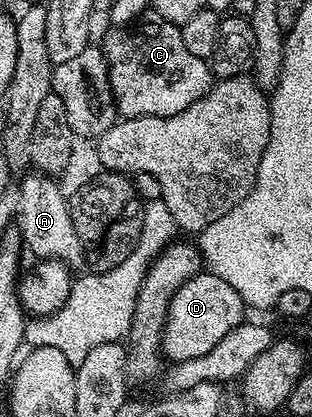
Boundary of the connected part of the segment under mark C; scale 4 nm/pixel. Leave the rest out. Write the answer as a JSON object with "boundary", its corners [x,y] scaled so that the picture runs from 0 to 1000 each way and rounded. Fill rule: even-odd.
{"boundary":[[[503,53],[503,65],[474,65],[433,84],[423,70],[359,70],[327,101],[333,134],[346,139],[346,182],[359,206],[359,228],[372,235],[375,269],[394,283],[429,281],[545,281],[558,271],[583,271],[622,242],[635,242],[679,211],[686,182],[670,144],[622,137],[622,127],[583,108],[583,79],[561,55]]]}

